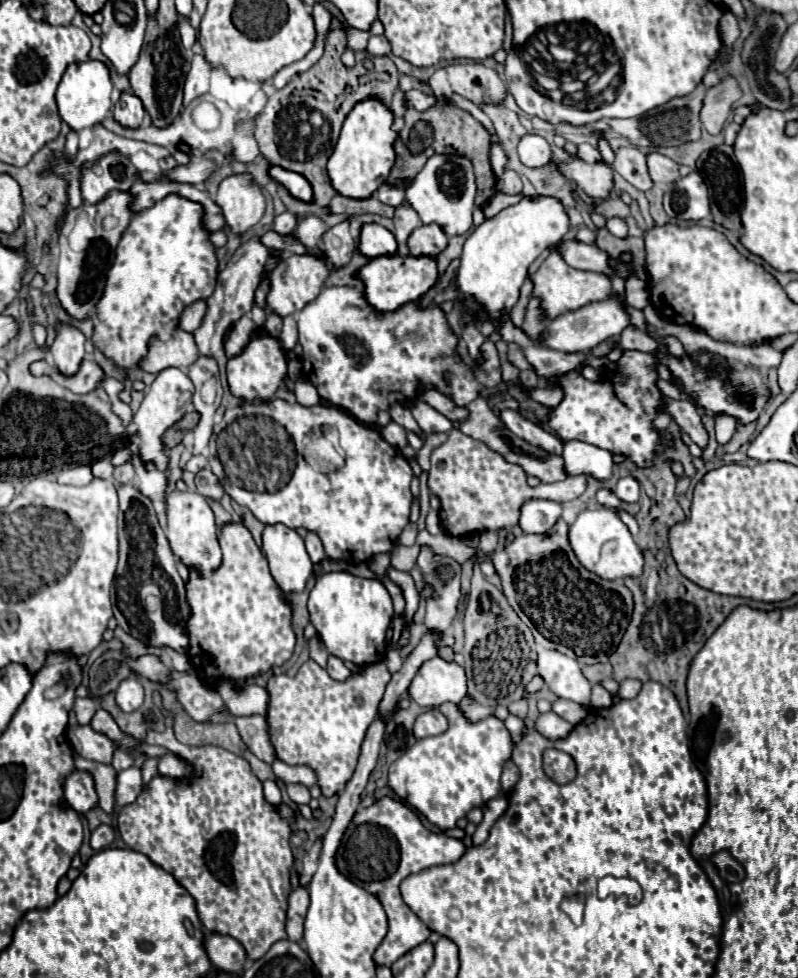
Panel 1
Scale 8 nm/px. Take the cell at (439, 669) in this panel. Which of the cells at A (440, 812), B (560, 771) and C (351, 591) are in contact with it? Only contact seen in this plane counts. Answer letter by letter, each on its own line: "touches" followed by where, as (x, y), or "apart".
A: touches (447, 701)
B: apart
C: apart

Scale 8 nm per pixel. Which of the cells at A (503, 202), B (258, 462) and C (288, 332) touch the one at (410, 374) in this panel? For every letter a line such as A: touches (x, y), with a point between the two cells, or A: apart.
A: apart
B: touches (352, 415)
C: touches (297, 327)

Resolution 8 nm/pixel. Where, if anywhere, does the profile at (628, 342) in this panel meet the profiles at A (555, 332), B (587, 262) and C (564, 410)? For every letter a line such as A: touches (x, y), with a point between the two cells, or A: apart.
A: touches (622, 330)
B: apart
C: touches (642, 350)

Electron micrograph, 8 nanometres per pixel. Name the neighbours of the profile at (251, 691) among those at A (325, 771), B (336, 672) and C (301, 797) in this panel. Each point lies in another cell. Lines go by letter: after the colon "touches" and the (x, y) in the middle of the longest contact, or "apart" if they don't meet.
A: touches (268, 700)
B: apart
C: apart

